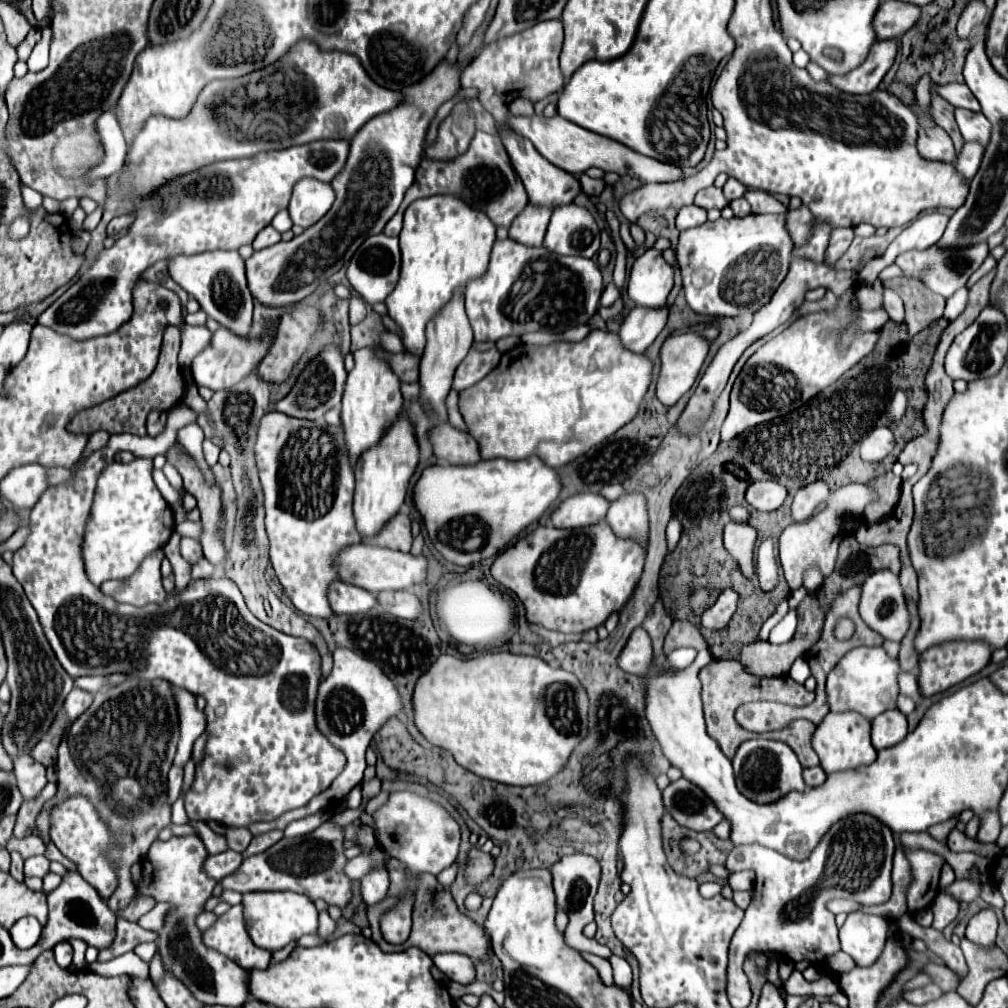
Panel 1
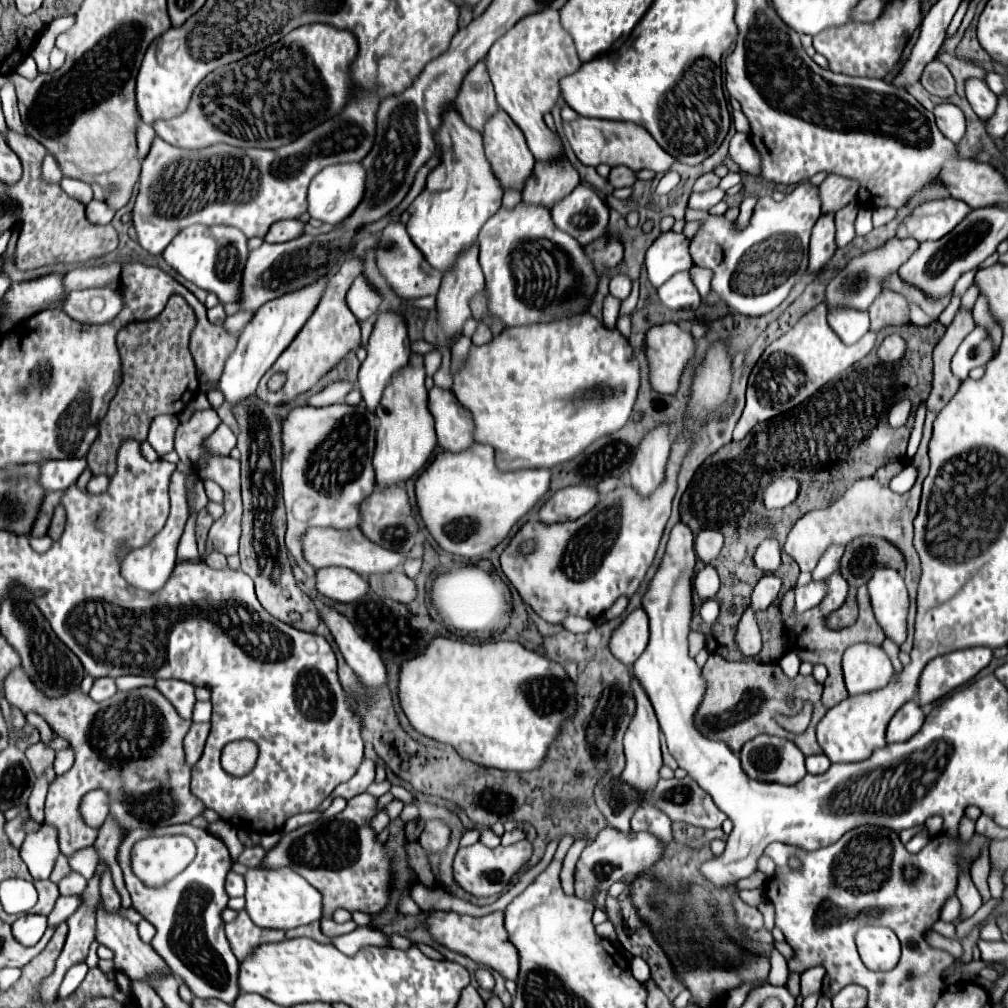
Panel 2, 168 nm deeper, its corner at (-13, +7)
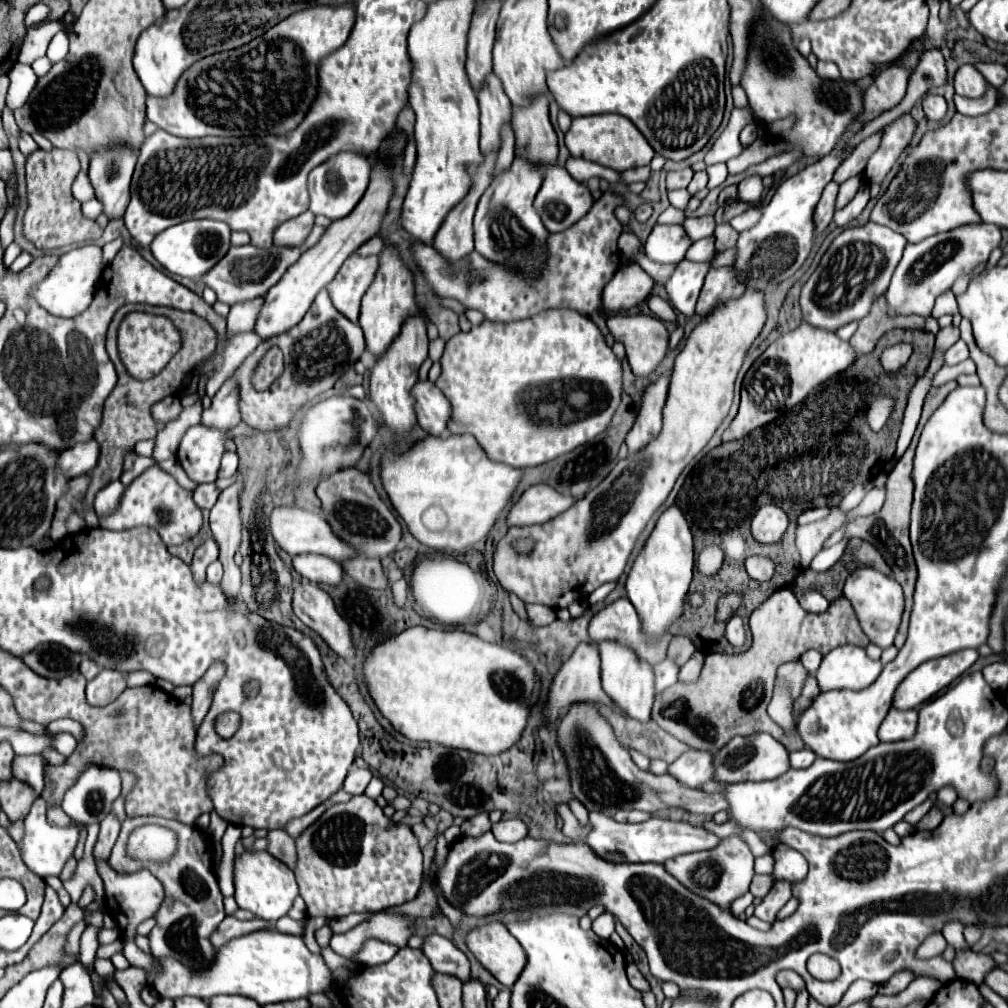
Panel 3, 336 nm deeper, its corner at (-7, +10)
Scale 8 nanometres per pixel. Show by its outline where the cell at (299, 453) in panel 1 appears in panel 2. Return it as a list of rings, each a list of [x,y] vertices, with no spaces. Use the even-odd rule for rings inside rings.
[[[360,403],[356,407],[350,405],[330,405],[330,407],[294,407],[288,417],[282,423],[282,468],[280,476],[280,484],[284,487],[284,503],[286,503],[286,513],[288,513],[288,531],[286,531],[286,547],[292,553],[292,557],[296,559],[296,563],[300,565],[300,569],[306,573],[306,577],[314,583],[316,579],[316,569],[310,567],[310,563],[306,563],[304,555],[302,555],[302,535],[310,529],[310,527],[334,527],[334,529],[354,529],[360,525],[362,521],[362,513],[360,513],[360,505],[362,501],[374,491],[374,469],[372,469],[372,451],[374,451],[374,437],[376,437],[376,423],[374,423],[374,415]]]

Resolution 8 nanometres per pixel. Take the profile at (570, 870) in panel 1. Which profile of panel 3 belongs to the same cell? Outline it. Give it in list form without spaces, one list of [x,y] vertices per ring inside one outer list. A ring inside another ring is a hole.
[[[588,812],[592,832],[586,838],[586,844],[604,860],[610,862],[666,862],[674,856],[698,852],[698,850],[712,850],[720,842],[720,838],[702,826],[692,826],[688,822],[672,822],[652,816],[642,824],[618,824],[612,818],[604,816],[602,812]]]

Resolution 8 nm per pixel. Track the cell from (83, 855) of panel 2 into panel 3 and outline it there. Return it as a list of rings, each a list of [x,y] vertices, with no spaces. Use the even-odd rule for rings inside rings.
[[[88,768],[64,794],[62,810],[82,824],[100,822],[120,796],[120,774],[112,768]]]

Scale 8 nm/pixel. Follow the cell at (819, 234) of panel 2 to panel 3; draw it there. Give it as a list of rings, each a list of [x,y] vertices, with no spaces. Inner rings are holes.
[[[832,180],[832,182],[828,182],[828,186],[824,188],[822,198],[820,198],[820,202],[818,202],[818,206],[816,206],[816,212],[814,212],[816,232],[822,232],[822,230],[832,222],[836,196],[838,196],[838,184]]]

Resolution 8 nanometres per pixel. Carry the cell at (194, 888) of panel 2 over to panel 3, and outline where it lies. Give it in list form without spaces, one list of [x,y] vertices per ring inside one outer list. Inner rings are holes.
[[[138,816],[138,818],[126,818],[122,822],[120,836],[112,848],[110,854],[110,866],[118,872],[130,872],[130,868],[148,868],[154,876],[160,878],[166,890],[166,898],[158,910],[156,926],[150,932],[150,948],[156,958],[162,956],[172,956],[180,960],[182,964],[190,968],[206,968],[214,960],[216,948],[210,942],[210,934],[214,928],[224,920],[224,904],[222,904],[222,892],[218,888],[216,874],[212,872],[212,856],[210,856],[210,842],[202,830],[196,826],[186,826],[176,820],[164,820],[164,818],[154,818],[154,816]],[[144,824],[158,824],[164,828],[172,828],[176,836],[180,836],[180,848],[176,850],[176,856],[172,856],[164,864],[140,864],[140,860],[132,860],[126,852],[128,836],[132,834],[134,828],[144,826]]]

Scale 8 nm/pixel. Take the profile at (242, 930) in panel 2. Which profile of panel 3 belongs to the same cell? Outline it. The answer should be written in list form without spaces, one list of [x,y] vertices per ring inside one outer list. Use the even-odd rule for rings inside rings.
[[[226,916],[226,918],[218,924],[216,932],[212,932],[212,944],[214,944],[216,948],[220,948],[220,946],[224,946],[228,940],[232,940],[232,938],[236,938],[236,936],[244,936],[244,934],[254,932],[254,930],[260,930],[260,928],[270,928],[270,924],[268,924],[266,920],[260,920],[260,918],[254,918],[254,920],[244,922],[244,920],[238,920],[238,918],[234,918],[234,916]]]

